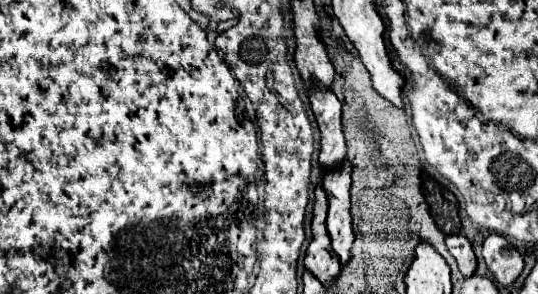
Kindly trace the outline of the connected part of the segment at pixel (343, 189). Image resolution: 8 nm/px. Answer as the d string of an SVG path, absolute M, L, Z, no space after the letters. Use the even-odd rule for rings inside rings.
M347 160L337 172L323 176L323 188L329 198L327 230L331 236L331 246L343 266L347 266L347 262L351 260L351 246L355 242L353 218L349 214L351 208L349 186L351 186L351 166Z

